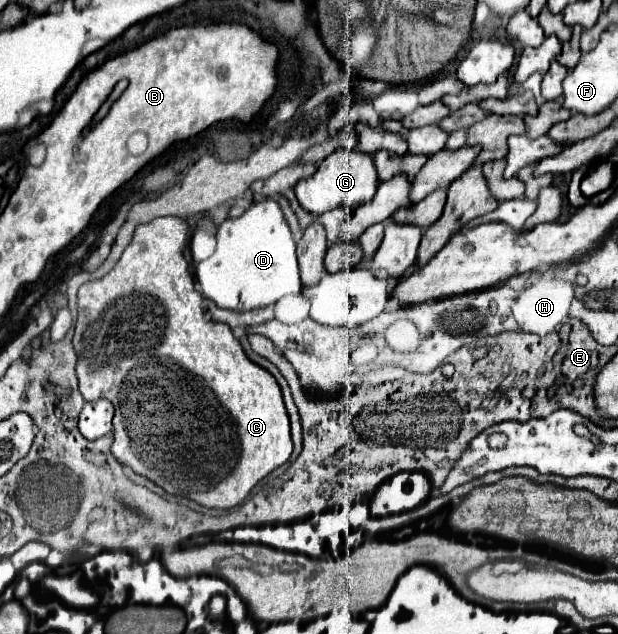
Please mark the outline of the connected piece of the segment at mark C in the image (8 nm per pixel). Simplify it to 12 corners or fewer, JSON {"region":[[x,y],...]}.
{"region":[[183,217],[81,285],[111,453],[231,509],[293,451],[275,377],[207,321]]}

